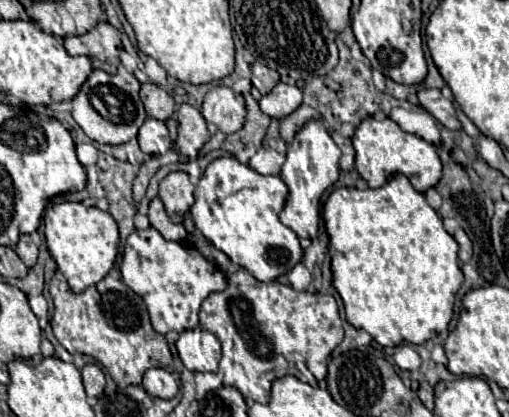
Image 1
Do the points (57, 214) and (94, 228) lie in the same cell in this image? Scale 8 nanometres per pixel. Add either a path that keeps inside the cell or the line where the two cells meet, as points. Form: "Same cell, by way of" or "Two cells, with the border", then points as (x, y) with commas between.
Same cell, by way of (58, 228)

